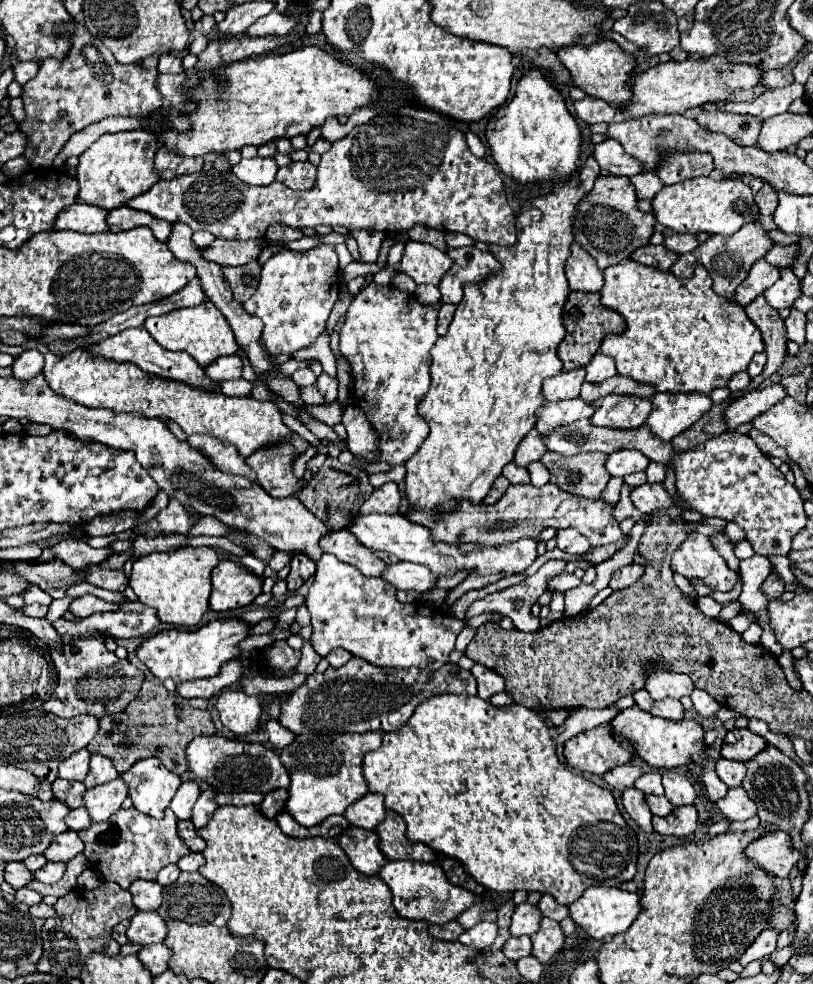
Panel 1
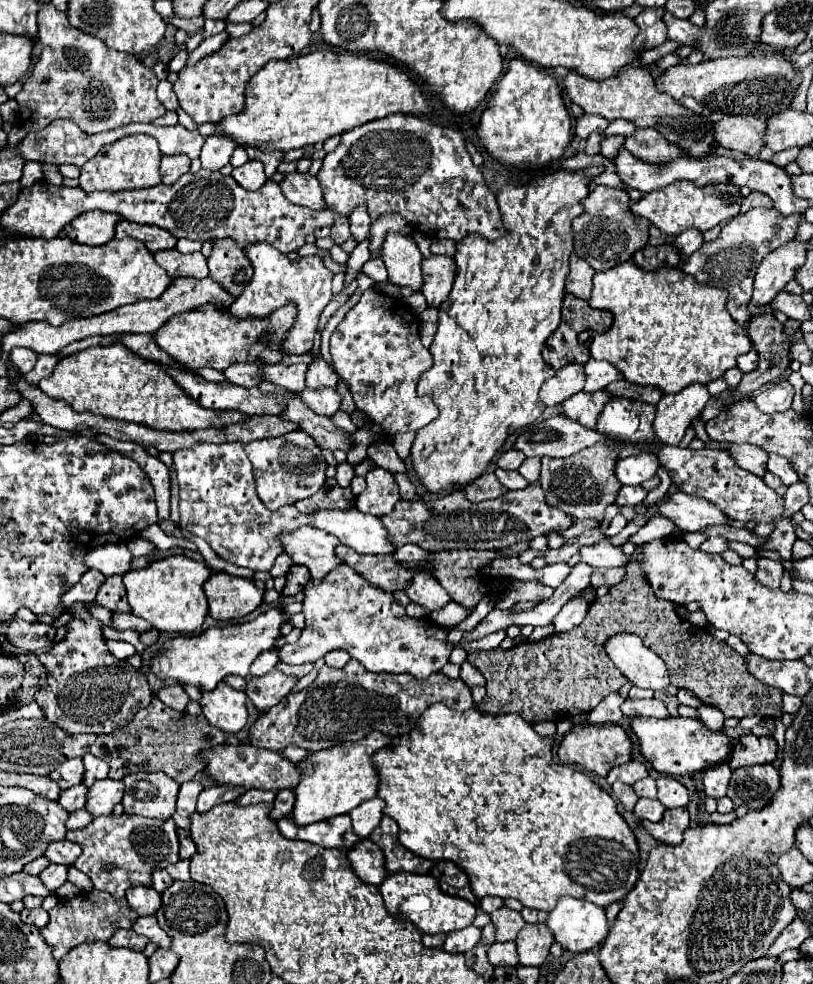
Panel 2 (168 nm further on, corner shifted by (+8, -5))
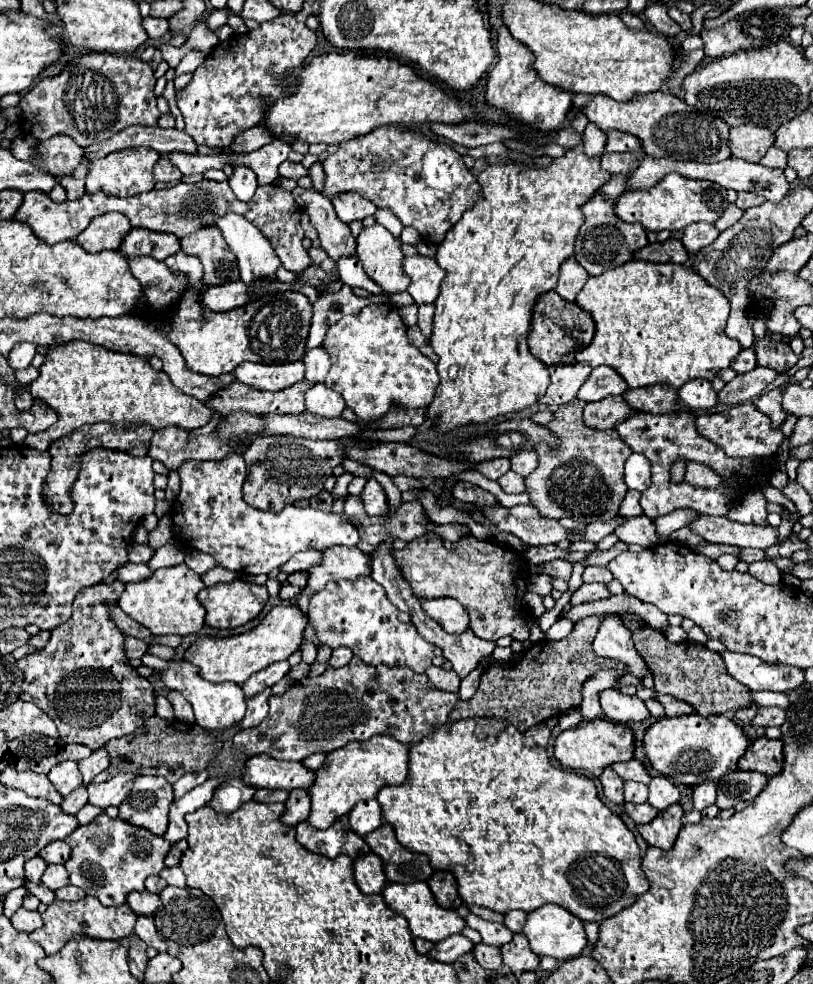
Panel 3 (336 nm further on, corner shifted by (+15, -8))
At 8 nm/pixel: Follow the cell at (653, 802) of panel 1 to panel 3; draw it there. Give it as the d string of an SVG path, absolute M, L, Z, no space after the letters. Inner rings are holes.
M624 804L624 808L626 808L626 814L636 824L648 824L658 814L658 810L652 808L650 804Z

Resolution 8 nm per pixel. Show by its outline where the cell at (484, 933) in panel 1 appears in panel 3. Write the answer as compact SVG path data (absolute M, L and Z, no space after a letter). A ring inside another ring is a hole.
M454 934L454 936L450 936L450 938L438 942L438 944L432 948L432 952L430 952L428 956L434 958L434 960L438 960L438 962L452 964L452 962L456 962L458 956L470 952L472 946L474 946L474 944L472 944L466 936L462 936L462 934Z

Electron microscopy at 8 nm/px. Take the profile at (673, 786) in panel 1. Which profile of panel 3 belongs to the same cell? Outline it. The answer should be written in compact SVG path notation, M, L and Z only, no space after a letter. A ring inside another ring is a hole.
M656 776L652 778L652 782L648 784L650 788L650 796L648 796L648 804L654 806L656 810L664 810L670 804L678 802L678 788L664 776Z

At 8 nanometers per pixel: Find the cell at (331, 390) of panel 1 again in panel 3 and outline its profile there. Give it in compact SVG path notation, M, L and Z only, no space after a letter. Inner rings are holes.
M318 346L318 348L306 352L304 364L306 364L306 380L324 382L328 370L330 370L330 356L322 346Z

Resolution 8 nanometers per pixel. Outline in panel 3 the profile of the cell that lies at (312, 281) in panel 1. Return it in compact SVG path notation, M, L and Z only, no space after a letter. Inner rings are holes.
M226 214L216 220L216 226L220 228L228 248L236 256L240 278L250 286L250 290L258 290L254 288L254 282L258 278L276 278L280 260L270 242L254 224L250 224L244 216Z

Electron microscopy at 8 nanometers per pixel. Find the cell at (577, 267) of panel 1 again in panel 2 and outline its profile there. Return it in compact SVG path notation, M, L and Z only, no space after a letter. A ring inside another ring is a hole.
M575 253L571 255L569 265L571 265L571 271L565 279L565 291L587 301L591 297L591 287L593 287L591 279L593 279L595 271L581 257L577 257Z

